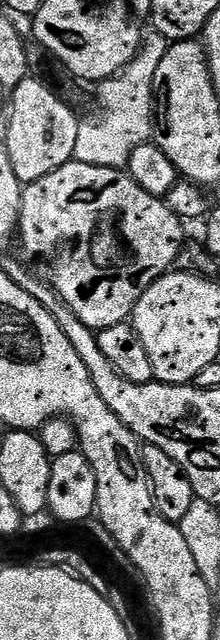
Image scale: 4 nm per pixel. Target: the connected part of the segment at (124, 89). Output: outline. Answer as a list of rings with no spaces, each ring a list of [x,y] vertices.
[[[149,31],[149,36],[147,33],[143,37],[136,57],[117,76],[99,81],[96,100],[100,103],[100,113],[97,116],[85,115],[81,119],[78,143],[74,145],[75,163],[123,169],[133,150],[152,140],[154,70],[158,70],[158,62],[162,62],[162,54],[166,54],[169,43],[156,31]]]

